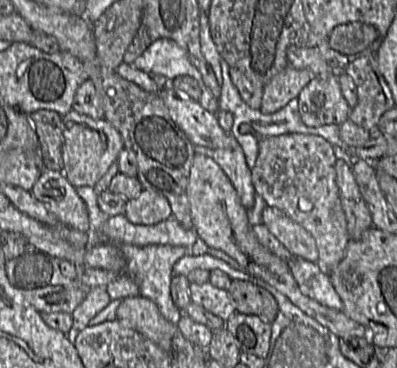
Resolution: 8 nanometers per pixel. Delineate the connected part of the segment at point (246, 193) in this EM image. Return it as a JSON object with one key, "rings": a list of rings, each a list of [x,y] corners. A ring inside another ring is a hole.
{"rings":[[[229,134],[222,148],[210,149],[194,145],[196,154],[201,154],[215,161],[230,180],[241,204],[248,210],[255,203],[256,192],[252,184],[251,169],[248,167],[242,148]]]}

